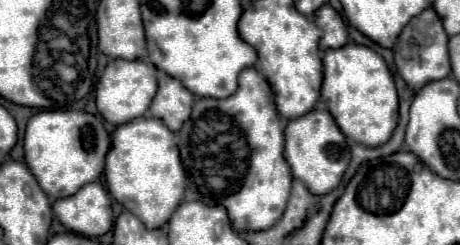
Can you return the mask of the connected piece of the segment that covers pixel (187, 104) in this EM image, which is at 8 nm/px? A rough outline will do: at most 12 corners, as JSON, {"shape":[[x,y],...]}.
{"shape":[[158,75],[150,115],[178,131],[194,95],[180,79]]}

